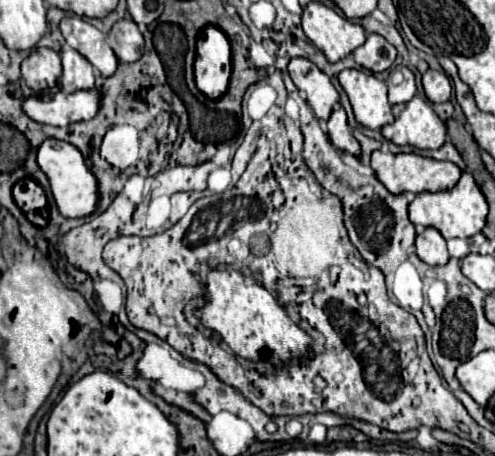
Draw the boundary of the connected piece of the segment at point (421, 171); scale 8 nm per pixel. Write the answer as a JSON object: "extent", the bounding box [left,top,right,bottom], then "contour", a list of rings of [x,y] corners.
{"extent":[370,152,462,194],"contour":[[[372,152],[370,166],[376,174],[376,178],[392,192],[392,194],[402,194],[402,192],[440,192],[440,190],[450,190],[454,184],[460,180],[462,170],[454,162],[440,162],[434,158],[424,158],[418,154],[392,154],[392,152]]]}

